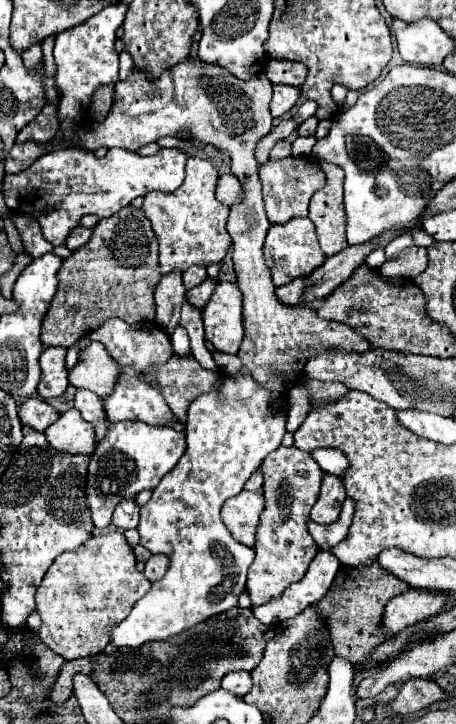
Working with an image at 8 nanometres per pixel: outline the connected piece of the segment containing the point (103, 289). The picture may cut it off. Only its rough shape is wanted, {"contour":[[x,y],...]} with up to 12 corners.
{"contour":[[129,205],[63,259],[41,327],[69,349],[153,321],[157,237]]}

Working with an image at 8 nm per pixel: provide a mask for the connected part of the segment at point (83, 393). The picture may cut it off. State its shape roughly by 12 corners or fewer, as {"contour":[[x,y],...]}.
{"contour":[[77,389],[75,407],[95,425],[97,441],[107,431],[103,401]]}

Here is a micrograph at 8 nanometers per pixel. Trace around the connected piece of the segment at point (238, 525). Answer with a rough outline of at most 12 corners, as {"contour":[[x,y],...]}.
{"contour":[[243,489],[223,503],[221,519],[253,547],[265,499]]}

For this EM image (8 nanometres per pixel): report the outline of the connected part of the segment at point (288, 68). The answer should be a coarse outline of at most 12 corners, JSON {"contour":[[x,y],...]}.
{"contour":[[269,59],[265,75],[273,85],[299,87],[307,77],[303,63]]}

